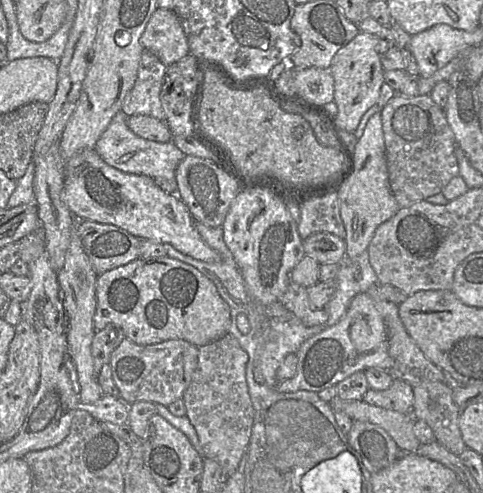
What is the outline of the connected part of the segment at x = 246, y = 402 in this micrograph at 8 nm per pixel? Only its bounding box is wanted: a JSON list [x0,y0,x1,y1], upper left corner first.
[182,333,254,477]

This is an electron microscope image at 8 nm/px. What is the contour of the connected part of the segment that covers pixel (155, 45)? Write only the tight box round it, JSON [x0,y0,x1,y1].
[140,7,190,67]

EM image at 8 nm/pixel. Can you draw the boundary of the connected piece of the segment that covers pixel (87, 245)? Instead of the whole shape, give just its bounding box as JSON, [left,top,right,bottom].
[78,220,140,276]

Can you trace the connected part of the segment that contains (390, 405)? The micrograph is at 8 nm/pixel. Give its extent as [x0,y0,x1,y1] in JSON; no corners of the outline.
[362,379,413,414]

